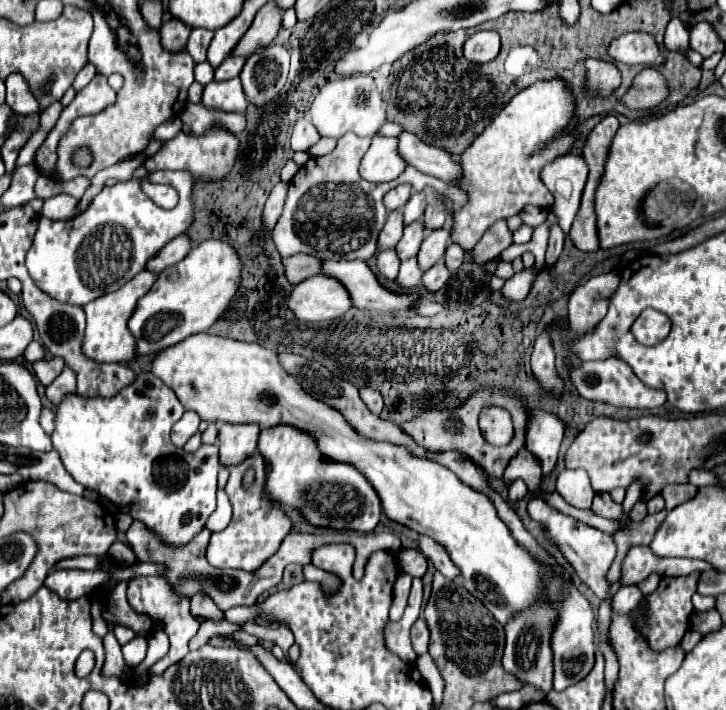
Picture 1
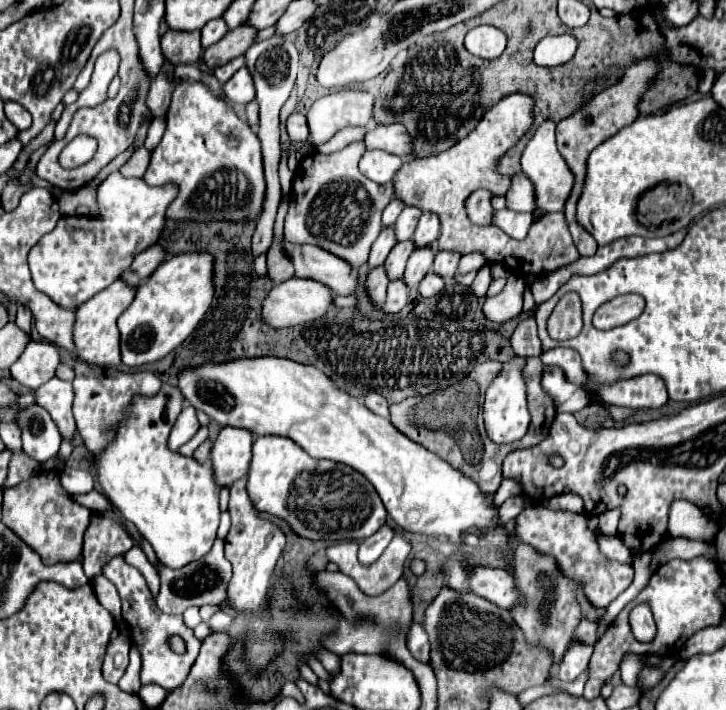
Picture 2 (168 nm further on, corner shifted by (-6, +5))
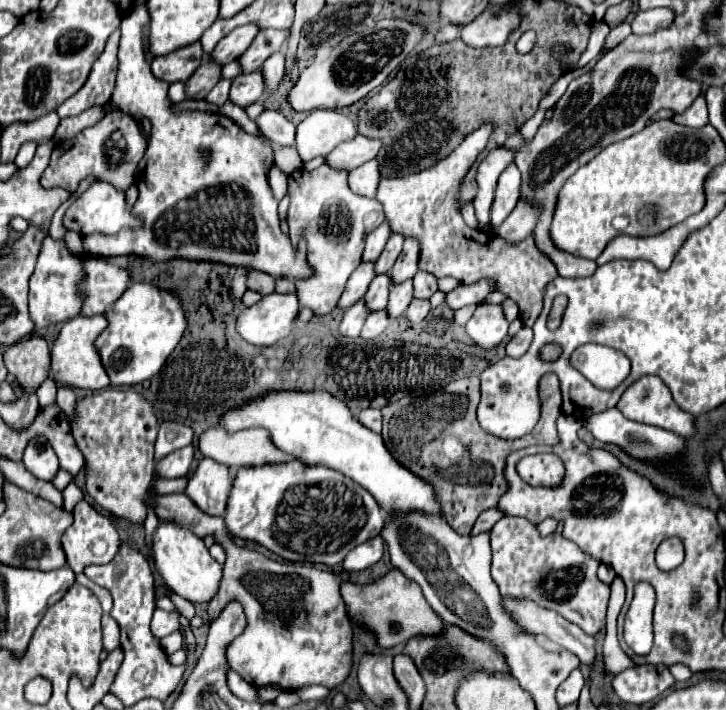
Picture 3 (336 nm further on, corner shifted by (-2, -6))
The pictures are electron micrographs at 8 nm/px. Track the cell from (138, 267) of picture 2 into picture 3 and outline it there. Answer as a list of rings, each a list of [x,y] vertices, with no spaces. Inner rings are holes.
[[[96,257],[84,259],[84,279],[78,283],[78,291],[84,297],[80,315],[102,315],[126,289],[128,271]]]

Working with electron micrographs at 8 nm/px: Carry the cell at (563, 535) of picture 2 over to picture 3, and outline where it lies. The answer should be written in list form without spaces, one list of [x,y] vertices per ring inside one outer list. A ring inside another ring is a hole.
[[[502,517],[490,531],[490,547],[492,547],[492,579],[500,587],[504,597],[514,599],[530,599],[542,609],[552,609],[560,613],[564,619],[580,625],[588,635],[596,635],[606,627],[606,607],[610,597],[610,587],[606,587],[598,577],[596,569],[600,563],[588,559],[576,543],[564,539],[560,533],[552,533],[548,537],[540,537],[536,525],[528,523],[520,517]]]

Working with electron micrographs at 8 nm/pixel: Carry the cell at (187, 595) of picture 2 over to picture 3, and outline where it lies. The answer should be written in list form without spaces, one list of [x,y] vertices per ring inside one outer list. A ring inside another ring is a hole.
[[[154,611],[154,617],[152,617],[152,635],[156,639],[162,639],[170,633],[174,633],[176,629],[180,629],[180,613],[168,613],[168,611]]]

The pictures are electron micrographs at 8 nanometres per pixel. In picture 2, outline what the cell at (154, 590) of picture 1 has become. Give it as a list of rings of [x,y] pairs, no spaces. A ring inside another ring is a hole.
[[[122,556],[112,558],[104,566],[104,576],[118,588],[120,598],[122,598],[122,614],[124,614],[124,620],[128,624],[130,638],[140,648],[140,654],[142,654],[142,672],[140,672],[142,684],[154,682],[154,684],[160,684],[162,688],[166,688],[168,692],[172,688],[178,688],[184,682],[184,676],[186,676],[188,668],[194,664],[194,660],[198,656],[200,640],[184,624],[182,616],[170,616],[170,614],[164,614],[164,612],[158,610],[156,600],[154,600],[154,596],[152,596],[152,592],[146,584],[146,578],[134,566],[126,564]],[[174,634],[182,636],[184,642],[186,642],[186,652],[182,656],[174,654],[168,648],[168,638],[174,636]]]

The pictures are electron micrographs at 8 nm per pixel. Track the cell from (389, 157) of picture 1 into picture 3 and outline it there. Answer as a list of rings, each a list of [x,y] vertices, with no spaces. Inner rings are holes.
[[[368,161],[348,173],[348,187],[362,197],[374,197],[380,181],[380,171],[376,161]]]

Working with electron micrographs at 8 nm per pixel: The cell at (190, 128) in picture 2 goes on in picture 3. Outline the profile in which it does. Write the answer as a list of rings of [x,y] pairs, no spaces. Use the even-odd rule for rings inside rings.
[[[136,3],[130,7],[128,15],[122,17],[122,25],[120,25],[120,31],[122,31],[122,37],[120,37],[120,49],[118,49],[118,77],[116,77],[116,89],[112,93],[112,103],[118,105],[124,113],[130,113],[130,115],[138,115],[138,117],[146,117],[150,123],[152,123],[152,129],[150,129],[150,137],[148,137],[148,149],[138,165],[138,171],[136,171],[136,185],[138,185],[138,201],[136,205],[132,207],[132,213],[142,221],[140,227],[122,227],[116,235],[112,237],[104,237],[104,235],[88,235],[84,237],[84,249],[88,255],[94,255],[94,257],[100,257],[100,259],[110,259],[110,257],[120,257],[120,255],[134,255],[134,257],[142,257],[142,259],[148,259],[152,263],[164,263],[164,261],[170,261],[170,259],[186,259],[186,261],[208,261],[208,263],[226,263],[230,267],[246,267],[246,269],[256,269],[256,271],[262,271],[262,273],[268,273],[272,277],[278,277],[278,275],[284,275],[288,279],[302,279],[304,275],[308,275],[308,263],[304,259],[304,249],[306,245],[298,245],[298,251],[292,249],[290,245],[290,239],[280,231],[280,221],[278,221],[278,201],[272,197],[272,189],[268,185],[268,169],[274,161],[272,157],[272,143],[270,139],[266,137],[258,137],[258,135],[250,135],[246,133],[242,127],[238,127],[232,119],[224,117],[222,113],[202,113],[202,111],[178,111],[174,113],[170,109],[170,101],[168,101],[168,83],[160,83],[160,79],[156,79],[150,71],[150,63],[148,63],[148,57],[146,57],[146,51],[144,51],[144,43],[142,43],[142,31],[144,27],[148,25],[148,9],[144,7],[144,3]],[[204,151],[210,151],[210,159],[204,159],[202,153]]]

